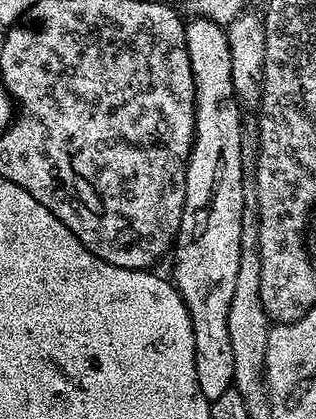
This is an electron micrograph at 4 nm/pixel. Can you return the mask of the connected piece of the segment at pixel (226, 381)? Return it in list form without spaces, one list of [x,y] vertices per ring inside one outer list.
[[[194,18],[186,24],[186,47],[189,51],[191,70],[194,71],[196,111],[195,141],[187,161],[185,207],[179,228],[177,244],[173,249],[175,277],[173,284],[183,296],[193,323],[193,347],[197,383],[212,402],[221,391],[233,385],[233,343],[229,343],[229,307],[233,303],[233,290],[237,288],[237,267],[241,267],[241,227],[243,226],[243,135],[241,111],[232,83],[232,55],[226,30],[215,21]]]

